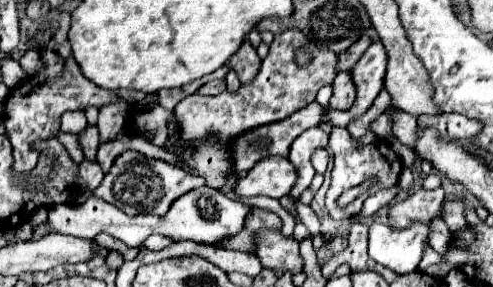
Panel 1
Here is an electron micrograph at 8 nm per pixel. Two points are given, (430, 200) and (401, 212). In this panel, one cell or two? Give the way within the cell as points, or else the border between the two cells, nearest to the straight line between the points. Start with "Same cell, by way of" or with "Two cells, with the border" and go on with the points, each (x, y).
Same cell, by way of (416, 204)

